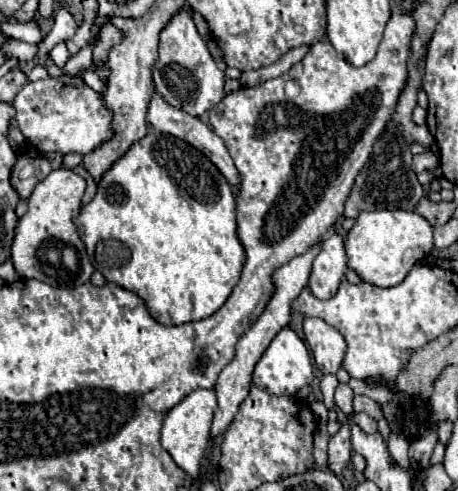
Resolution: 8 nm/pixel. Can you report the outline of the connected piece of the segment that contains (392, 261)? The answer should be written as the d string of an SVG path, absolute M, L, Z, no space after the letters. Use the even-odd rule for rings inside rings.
M405 210L361 212L345 240L347 266L355 270L363 282L379 288L391 288L403 282L409 270L431 250L433 250L433 228L417 212L405 212Z

